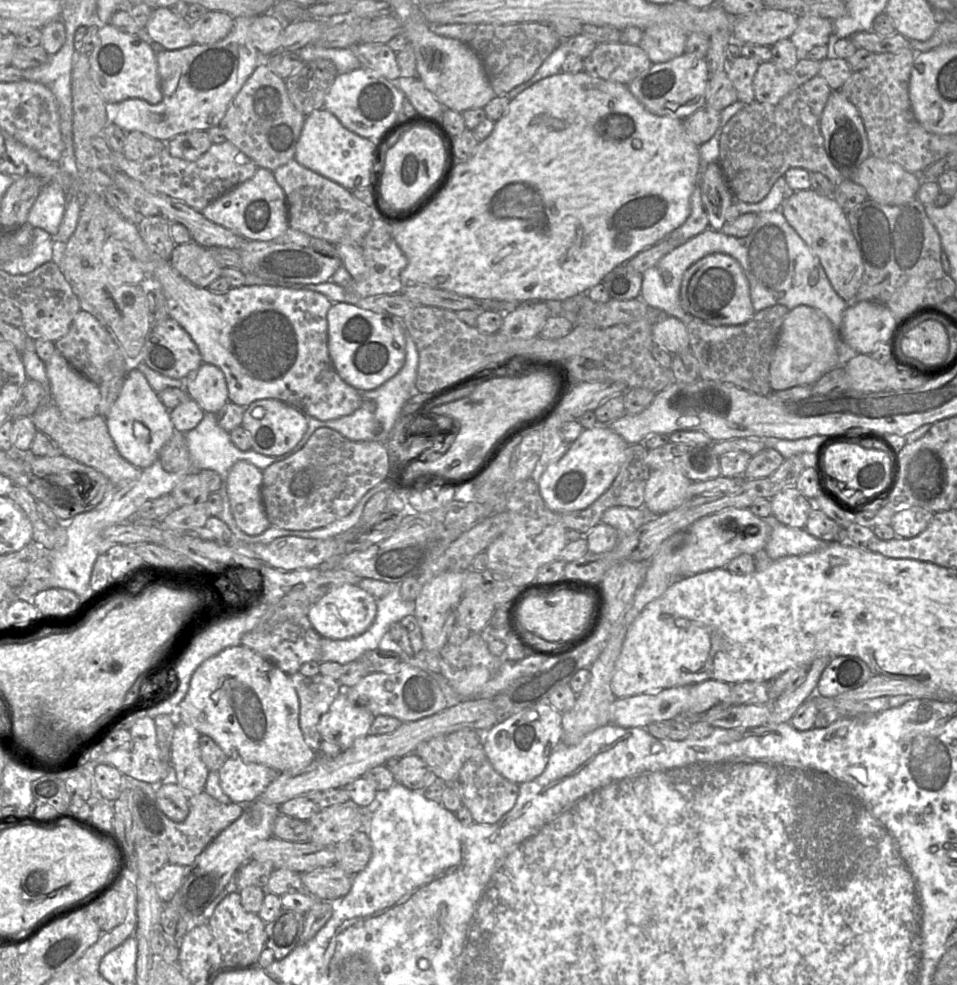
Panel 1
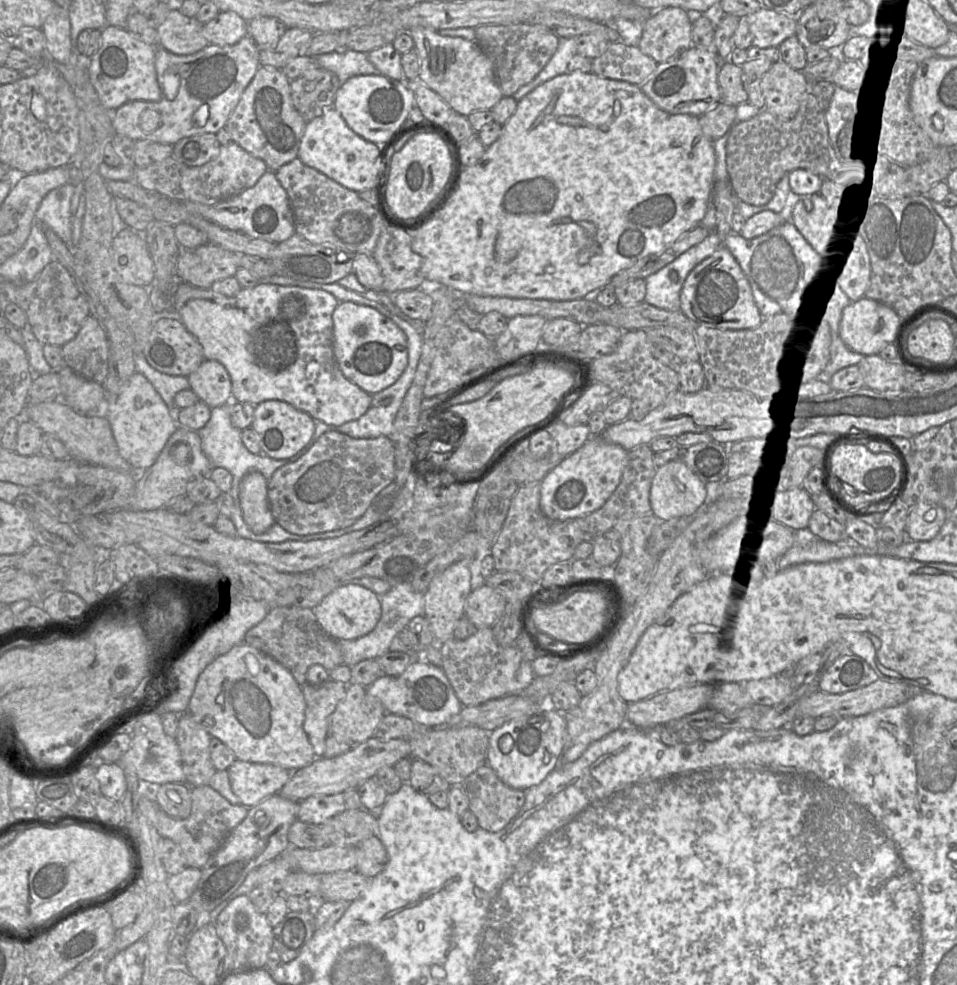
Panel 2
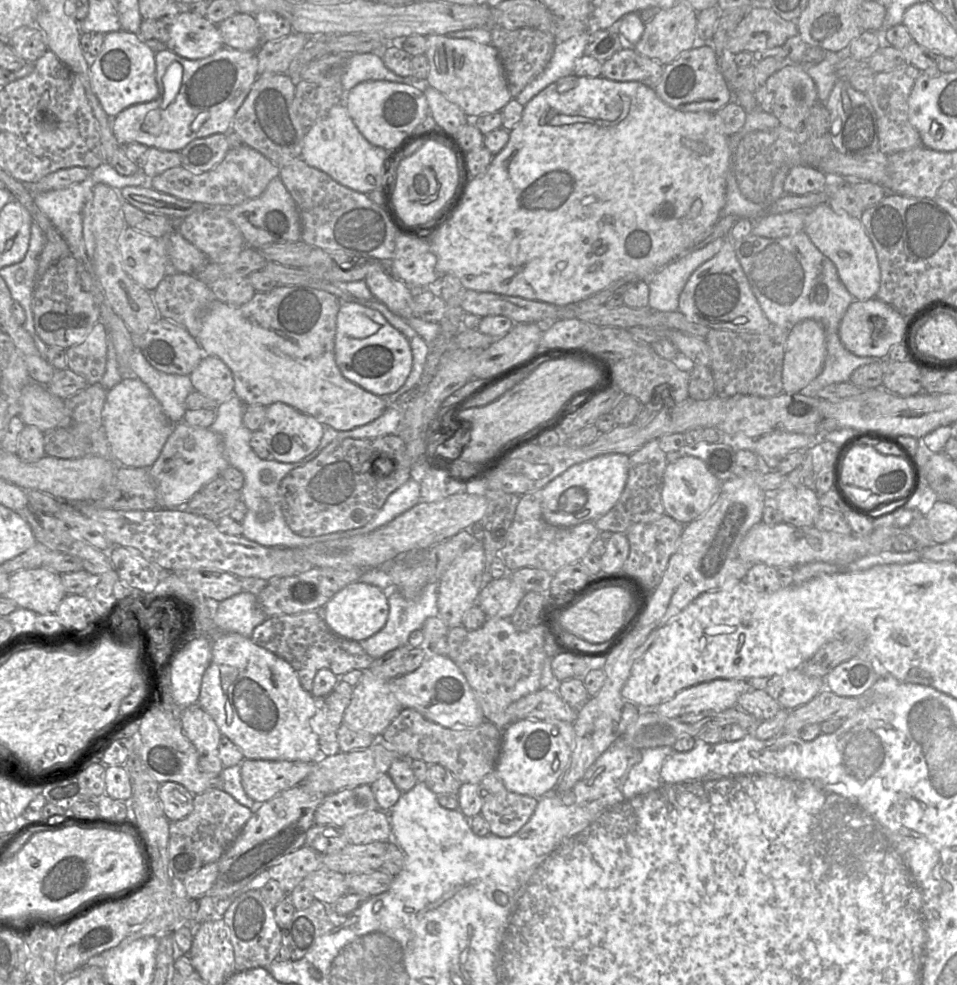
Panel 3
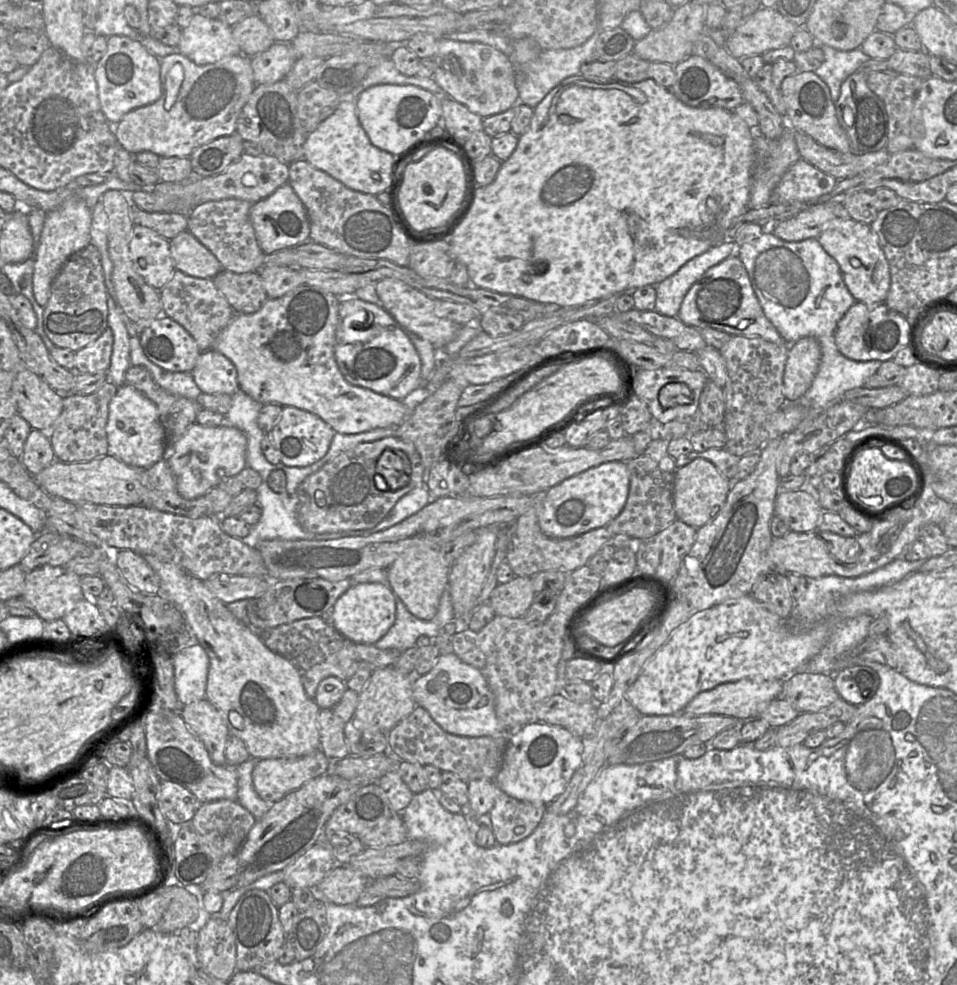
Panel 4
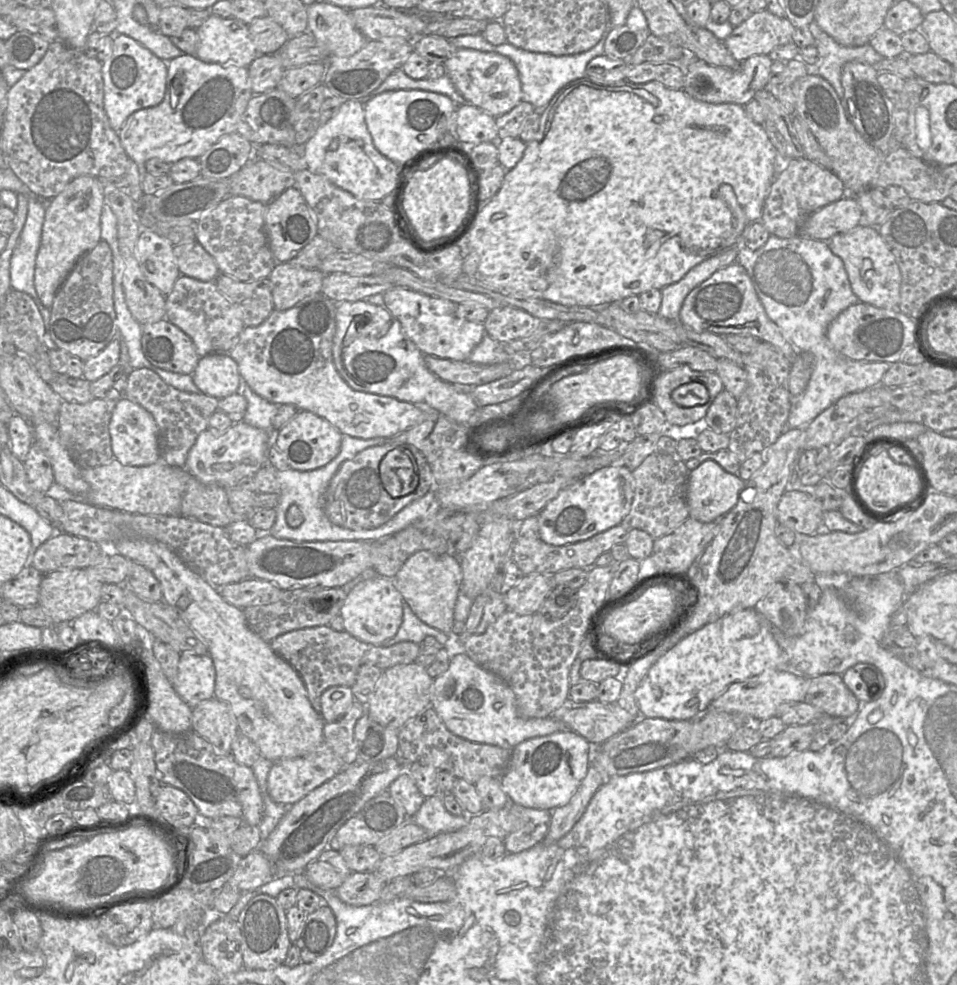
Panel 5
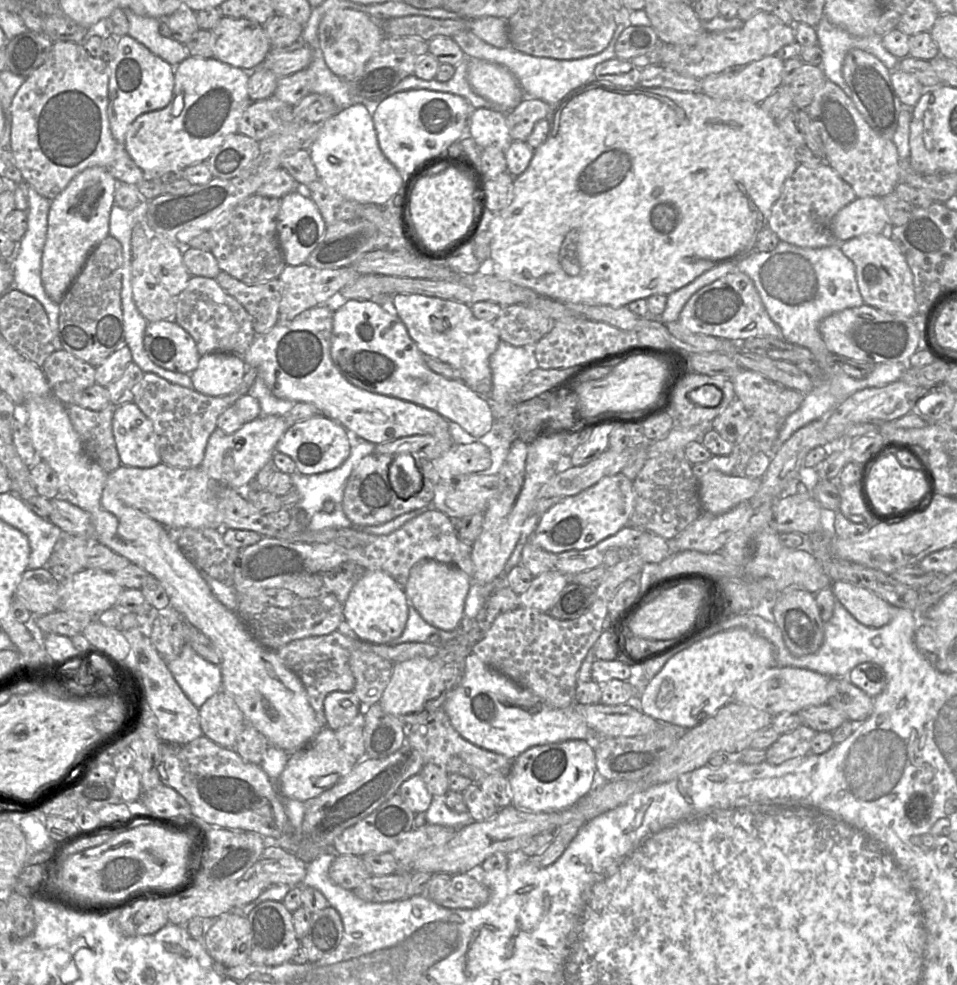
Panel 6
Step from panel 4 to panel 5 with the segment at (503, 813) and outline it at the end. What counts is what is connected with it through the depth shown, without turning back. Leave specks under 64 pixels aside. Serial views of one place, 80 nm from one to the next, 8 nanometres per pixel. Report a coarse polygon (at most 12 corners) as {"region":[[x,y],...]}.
{"region":[[509,800],[514,831],[503,840],[507,853],[541,843],[551,811]]}

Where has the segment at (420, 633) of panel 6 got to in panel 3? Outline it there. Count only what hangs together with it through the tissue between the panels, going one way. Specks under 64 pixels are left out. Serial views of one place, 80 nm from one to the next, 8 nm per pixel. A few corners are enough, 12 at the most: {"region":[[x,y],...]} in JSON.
{"region":[[438,583],[415,599],[384,590],[384,627],[359,642],[374,659],[405,646],[425,620],[438,616]]}

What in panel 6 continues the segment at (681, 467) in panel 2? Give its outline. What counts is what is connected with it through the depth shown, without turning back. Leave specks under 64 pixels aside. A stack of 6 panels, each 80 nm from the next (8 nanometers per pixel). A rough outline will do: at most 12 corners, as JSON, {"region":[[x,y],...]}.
{"region":[[711,470],[699,478],[704,513],[753,497],[761,478]]}

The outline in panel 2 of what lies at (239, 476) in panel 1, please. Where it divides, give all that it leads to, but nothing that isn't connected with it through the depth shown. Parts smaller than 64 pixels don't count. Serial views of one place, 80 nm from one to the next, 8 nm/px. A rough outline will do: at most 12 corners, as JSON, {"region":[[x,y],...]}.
{"region":[[244,476],[239,500],[243,520],[254,533],[275,523],[267,479]]}

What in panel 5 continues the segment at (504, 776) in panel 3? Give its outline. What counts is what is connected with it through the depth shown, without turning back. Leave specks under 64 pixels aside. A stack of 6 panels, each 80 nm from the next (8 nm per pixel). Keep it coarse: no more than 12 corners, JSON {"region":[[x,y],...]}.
{"region":[[571,730],[515,746],[500,783],[511,802],[553,810],[586,776]]}

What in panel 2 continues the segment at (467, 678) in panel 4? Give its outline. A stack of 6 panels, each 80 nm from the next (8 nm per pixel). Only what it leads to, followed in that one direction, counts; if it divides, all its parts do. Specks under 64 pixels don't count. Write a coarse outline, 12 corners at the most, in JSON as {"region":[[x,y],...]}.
{"region":[[424,658],[366,691],[386,713],[428,727],[463,707],[442,668]]}

